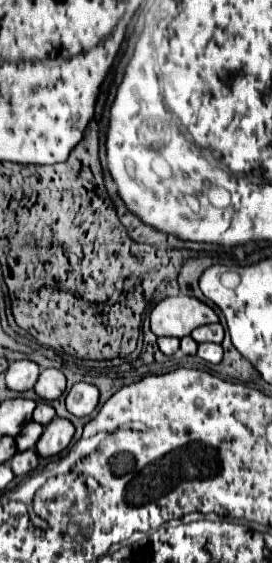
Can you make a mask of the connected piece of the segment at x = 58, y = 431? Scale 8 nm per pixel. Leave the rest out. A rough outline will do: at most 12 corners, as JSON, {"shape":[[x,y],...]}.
{"shape":[[55,417],[43,431],[37,453],[51,457],[73,439],[69,419]]}

